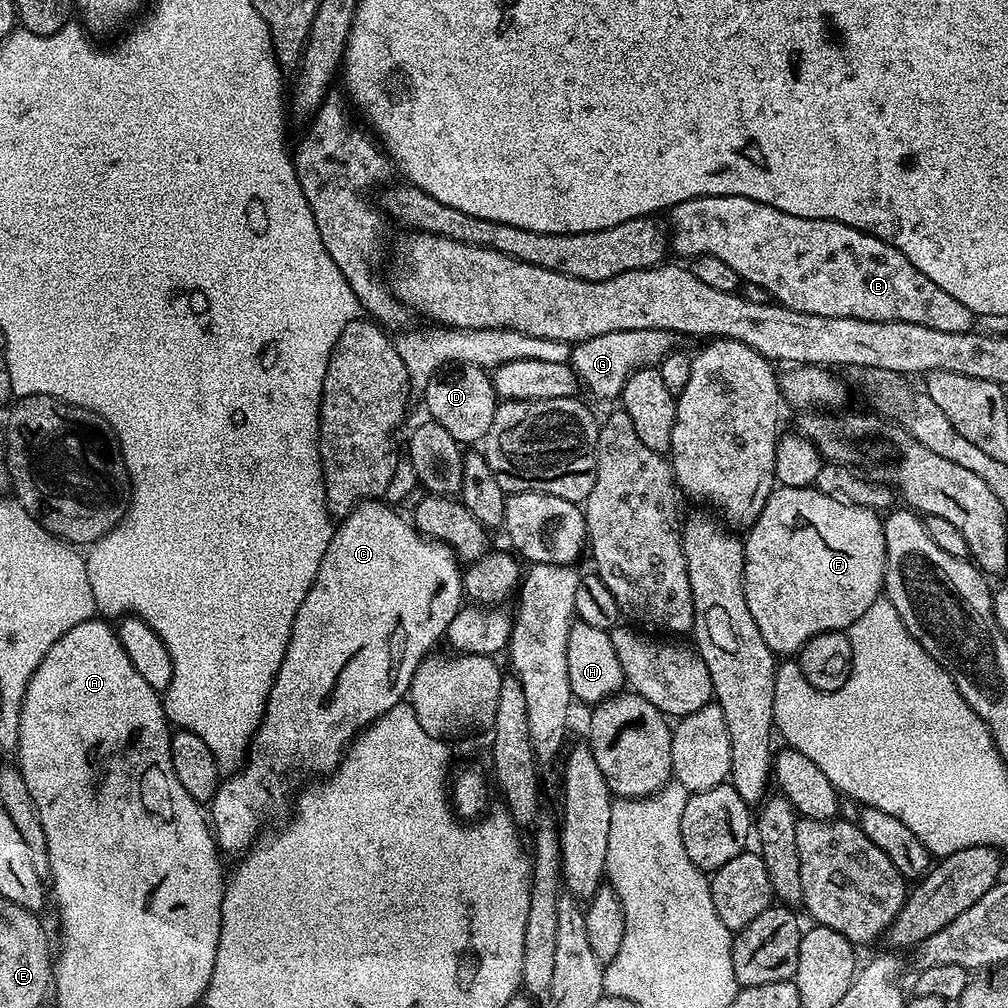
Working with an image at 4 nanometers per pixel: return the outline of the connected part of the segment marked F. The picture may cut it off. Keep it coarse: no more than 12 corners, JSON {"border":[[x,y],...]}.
{"border":[[780,486],[743,542],[777,657],[881,599],[877,509]]}

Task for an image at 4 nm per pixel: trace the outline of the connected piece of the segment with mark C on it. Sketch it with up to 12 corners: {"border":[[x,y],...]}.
{"border":[[379,499],[335,525],[221,853],[335,772],[409,695],[465,599],[462,564]]}

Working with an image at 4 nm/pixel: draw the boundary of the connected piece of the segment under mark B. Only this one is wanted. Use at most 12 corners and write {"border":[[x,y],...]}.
{"border":[[754,198],[667,213],[802,314],[966,332],[972,312],[892,244]]}

